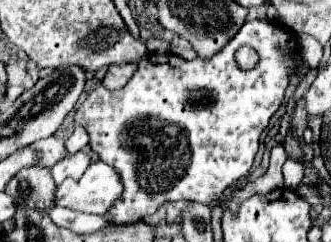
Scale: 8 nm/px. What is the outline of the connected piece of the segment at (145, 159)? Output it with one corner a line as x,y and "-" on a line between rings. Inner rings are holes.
253,20
255,22
255,28
253,30
247,30
247,24
243,24
243,28
223,46
223,50
219,50
213,58
209,60
203,60
203,58
195,58
195,60
183,60
175,54
165,54
161,58
161,54
149,54
145,56
141,62
139,62
139,70
137,74
129,80
129,84
121,90
105,90
105,86
97,86
89,96
87,100
77,108
75,112
75,126
81,126
87,130
89,134
89,148
91,152
95,154
97,160
101,162
107,162
109,166
113,166
117,170
117,174
121,174
121,182
123,182
123,196
121,200
117,200
105,214
105,220
107,222
113,222
113,224
133,224
133,222
141,222
145,220
147,216
153,216
159,206
163,202
177,202
177,200
185,200
185,202
203,202
203,204
213,204
213,206
227,206
229,198
221,198
221,194
233,184
237,182
239,178
247,176
247,172
251,170
253,166
253,158
257,154
257,148
259,148
259,138
261,138
261,132
267,128
269,124
269,118
275,114
275,110
281,106
283,102
283,94
285,94
285,88
289,84
289,76
295,74
295,62
293,62
293,56
297,54
297,36
295,32
291,32
289,28
285,26
277,26
273,22
267,22
267,20
-
241,44
253,44
251,48
257,50
257,54
261,56
259,58
259,64
253,68
253,70
239,70
237,64
235,64
235,52
241,48

